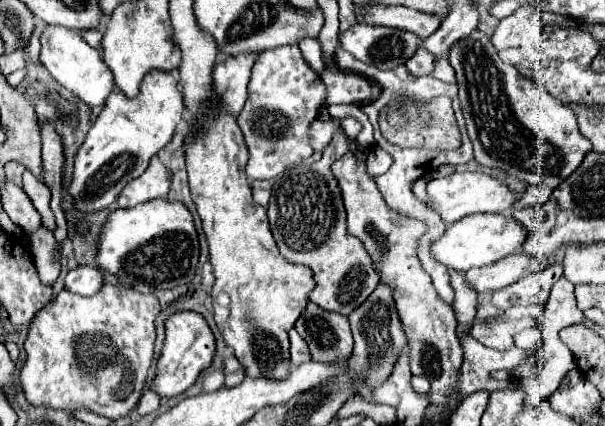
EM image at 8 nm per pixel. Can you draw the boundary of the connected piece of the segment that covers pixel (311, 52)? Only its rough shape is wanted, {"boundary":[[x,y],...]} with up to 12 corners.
{"boundary":[[301,40],[299,48],[309,66],[321,74],[321,46],[317,40]]}

